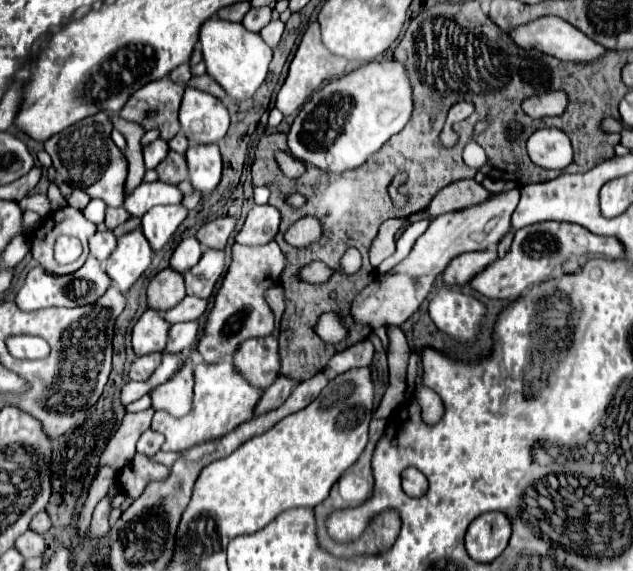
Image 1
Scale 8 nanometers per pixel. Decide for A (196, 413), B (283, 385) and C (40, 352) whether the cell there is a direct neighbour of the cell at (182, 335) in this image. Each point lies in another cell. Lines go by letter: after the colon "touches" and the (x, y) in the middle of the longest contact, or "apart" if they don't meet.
A: apart
B: apart
C: apart

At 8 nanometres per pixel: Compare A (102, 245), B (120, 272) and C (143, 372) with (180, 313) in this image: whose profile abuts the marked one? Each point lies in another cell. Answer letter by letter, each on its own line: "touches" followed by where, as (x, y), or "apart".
A: apart
B: apart
C: apart

